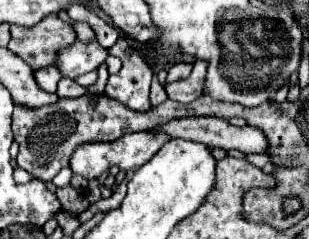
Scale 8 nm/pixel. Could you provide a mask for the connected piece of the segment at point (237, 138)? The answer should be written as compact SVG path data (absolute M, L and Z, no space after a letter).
M180 117L174 121L164 121L152 131L162 131L170 139L184 137L200 141L208 147L238 149L244 153L264 153L268 149L268 139L260 129L250 125L234 127L220 117Z

